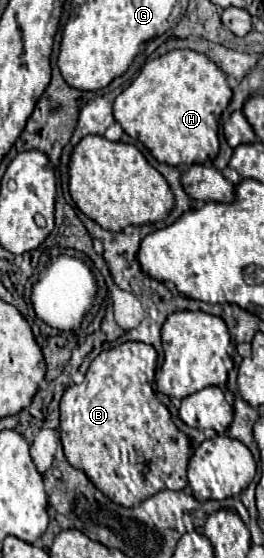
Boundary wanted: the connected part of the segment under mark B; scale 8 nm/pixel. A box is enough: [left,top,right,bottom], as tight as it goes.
[58,341,191,507]

